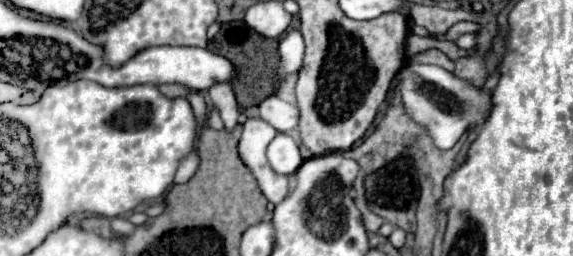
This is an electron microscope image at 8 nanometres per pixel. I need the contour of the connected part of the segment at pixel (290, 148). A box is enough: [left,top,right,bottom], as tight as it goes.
[267,132,303,174]

